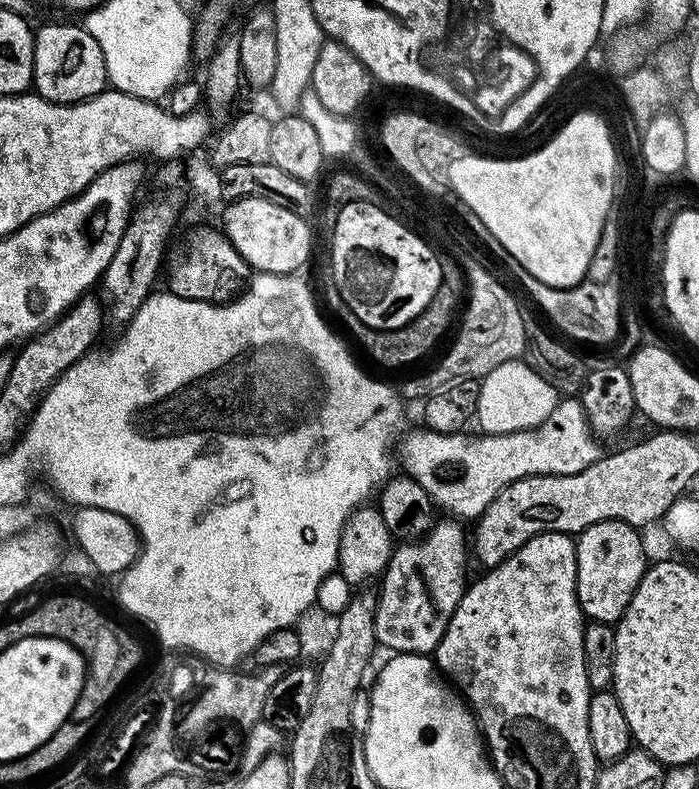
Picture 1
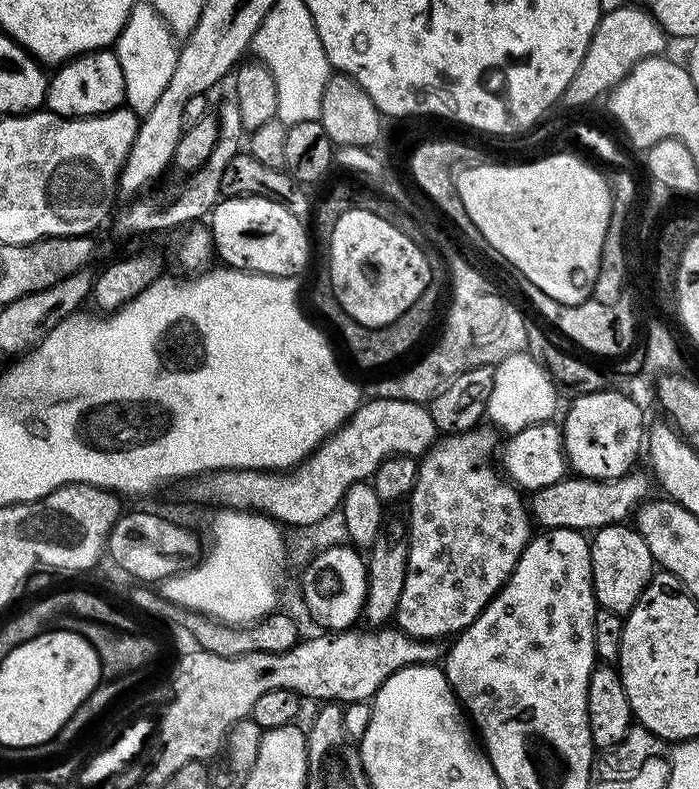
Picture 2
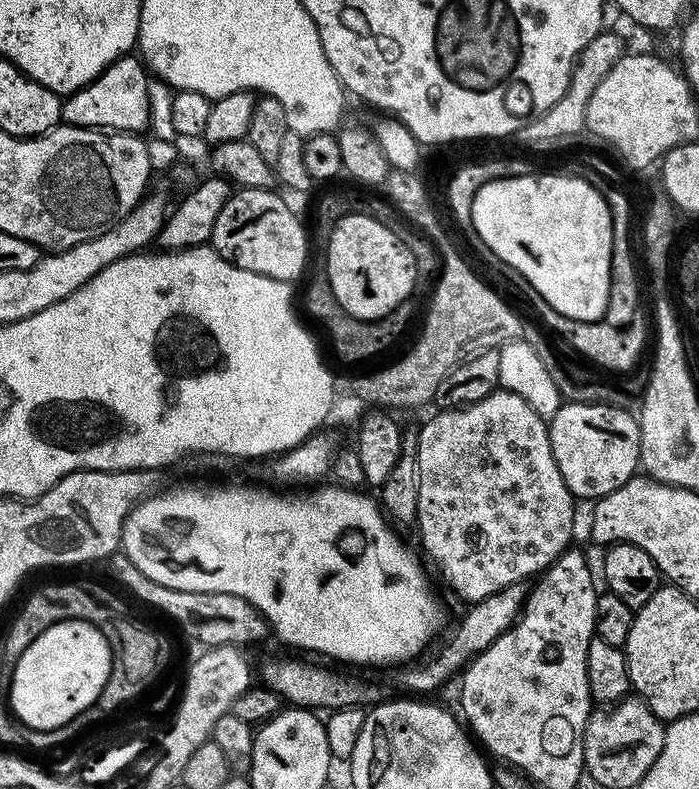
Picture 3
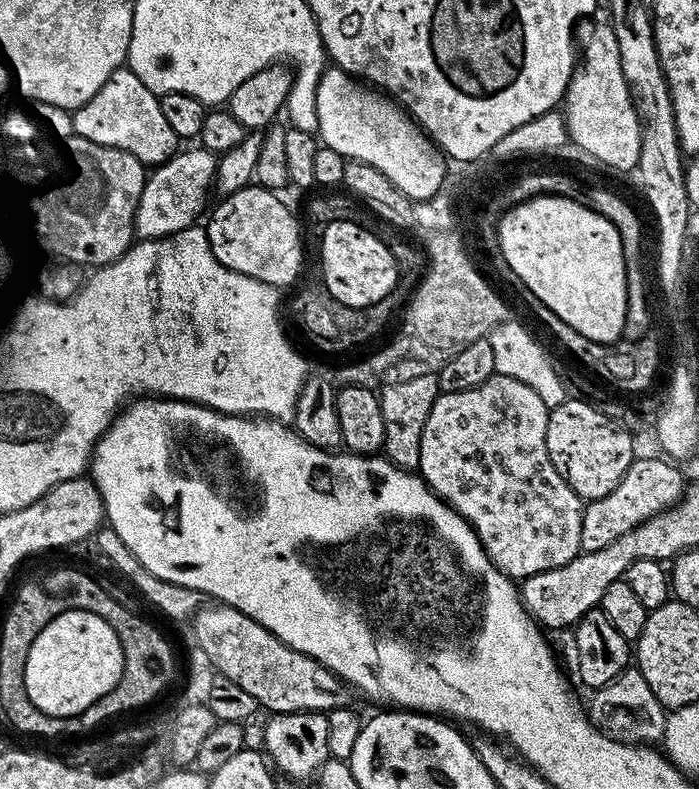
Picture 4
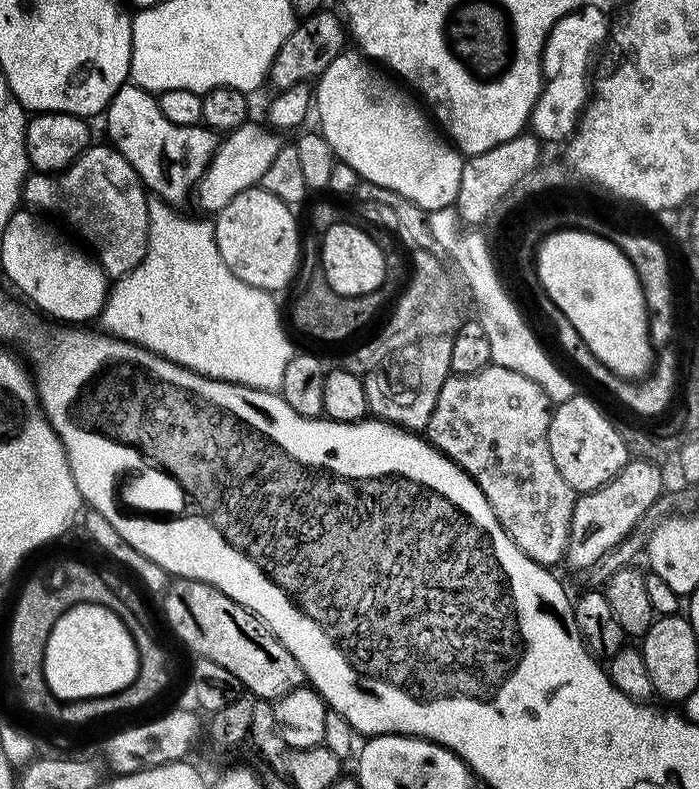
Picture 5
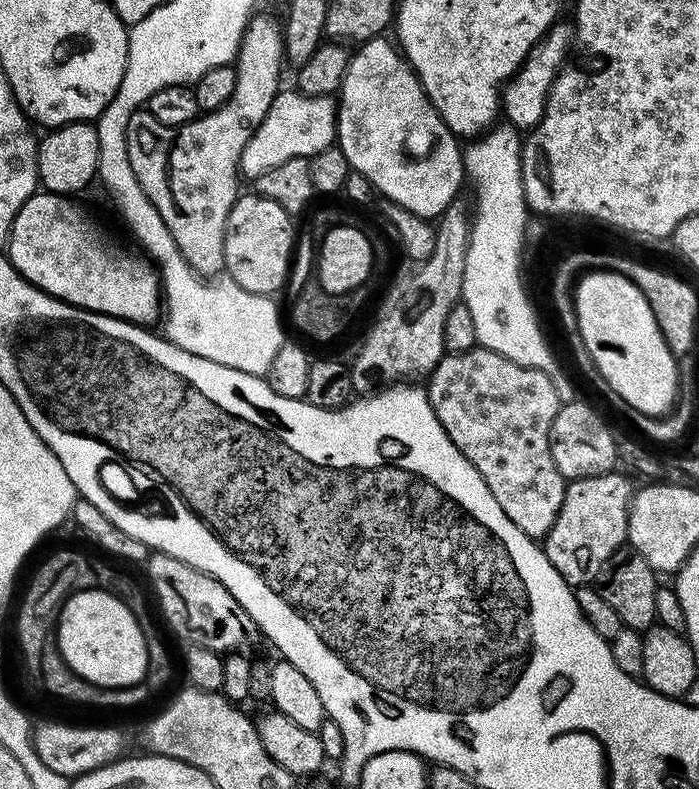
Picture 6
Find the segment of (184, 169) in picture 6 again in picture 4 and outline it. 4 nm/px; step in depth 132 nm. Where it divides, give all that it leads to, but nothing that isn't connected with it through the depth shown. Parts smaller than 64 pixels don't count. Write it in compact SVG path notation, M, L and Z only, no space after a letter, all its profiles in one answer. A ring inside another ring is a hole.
M127 66L119 68L90 102L72 112L72 131L90 142L126 150L145 166L165 164L178 151L178 137L162 114L160 96L151 92Z

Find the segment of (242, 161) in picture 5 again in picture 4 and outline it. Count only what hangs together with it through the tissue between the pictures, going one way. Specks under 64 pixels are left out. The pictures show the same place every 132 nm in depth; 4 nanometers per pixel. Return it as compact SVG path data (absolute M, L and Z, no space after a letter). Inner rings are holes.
M192 146L189 152L177 151L167 163L153 167L150 175L144 181L140 208L136 212L136 236L140 240L158 240L161 238L171 238L175 232L181 232L193 227L196 220L204 212L204 207L208 204L208 191L211 193L214 188L216 170L218 167L217 153L208 151L203 146Z

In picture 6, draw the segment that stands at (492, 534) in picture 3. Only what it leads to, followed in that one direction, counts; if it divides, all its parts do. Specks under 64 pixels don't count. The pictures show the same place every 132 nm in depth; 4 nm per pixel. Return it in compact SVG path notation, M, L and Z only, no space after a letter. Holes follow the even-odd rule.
M474 347L465 352L450 352L436 363L427 377L428 401L442 422L442 430L462 450L462 454L472 463L474 470L482 474L482 482L494 494L498 506L502 506L506 518L533 538L547 536L558 514L562 510L566 481L558 474L550 450L550 438L554 418L562 406L558 390L551 376L537 368L527 368L489 348Z

